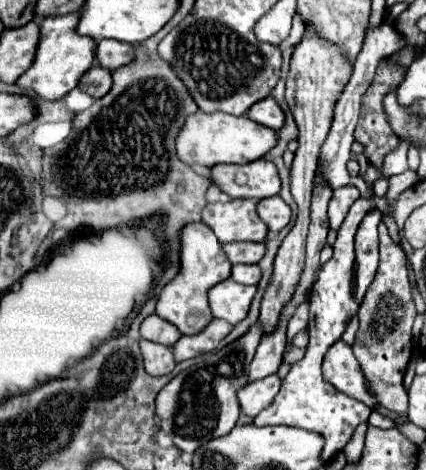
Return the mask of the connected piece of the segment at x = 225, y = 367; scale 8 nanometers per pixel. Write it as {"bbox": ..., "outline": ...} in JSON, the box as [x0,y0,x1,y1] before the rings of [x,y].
{"bbox":[156,321,262,453],"outline":[[[256,321],[240,339],[206,355],[200,363],[178,373],[156,397],[156,415],[160,417],[160,429],[172,437],[174,445],[184,453],[194,453],[204,441],[228,433],[240,415],[236,401],[236,389],[248,383],[248,365],[260,343],[262,331]]]}

